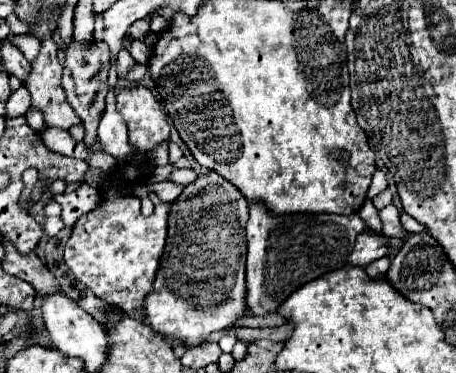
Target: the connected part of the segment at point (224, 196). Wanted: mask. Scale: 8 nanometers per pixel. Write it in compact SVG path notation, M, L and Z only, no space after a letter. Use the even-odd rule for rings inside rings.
M215 171L199 175L171 203L167 243L153 289L145 297L145 321L159 333L197 347L245 315L247 199Z

